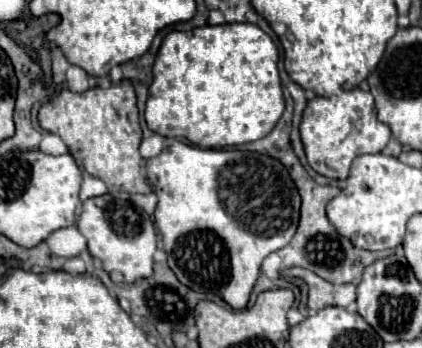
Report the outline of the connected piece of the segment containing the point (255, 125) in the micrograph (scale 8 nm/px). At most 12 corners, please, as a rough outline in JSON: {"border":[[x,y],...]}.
{"border":[[258,25],[170,31],[144,117],[234,147],[284,112]]}

